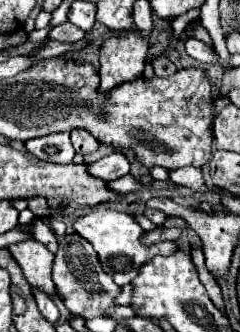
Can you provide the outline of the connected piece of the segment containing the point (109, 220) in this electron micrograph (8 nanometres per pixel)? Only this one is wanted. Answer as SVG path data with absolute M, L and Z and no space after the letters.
M95 208L89 210L87 214L79 216L73 224L73 230L79 232L87 242L93 244L95 252L99 254L99 264L103 268L103 272L113 276L113 282L119 286L129 284L129 280L133 280L141 268L141 264L145 264L147 260L151 260L155 254L173 254L175 252L175 244L173 242L161 242L161 244L153 244L153 246L143 246L141 244L141 226L123 212L117 210L105 210L105 208Z

